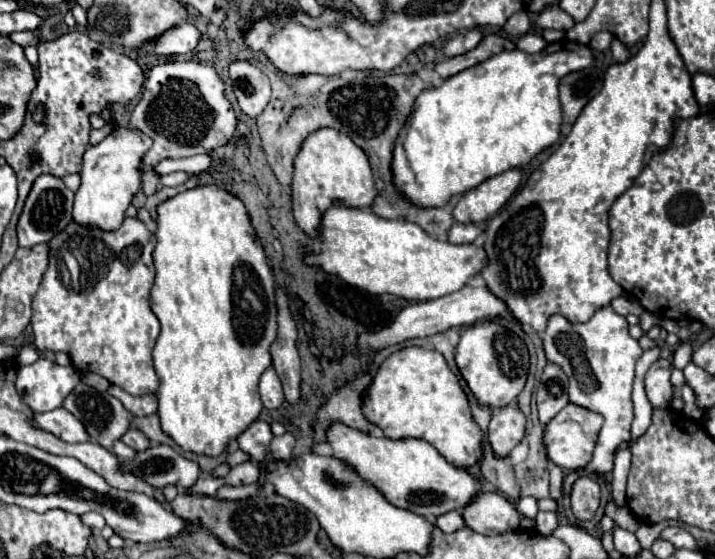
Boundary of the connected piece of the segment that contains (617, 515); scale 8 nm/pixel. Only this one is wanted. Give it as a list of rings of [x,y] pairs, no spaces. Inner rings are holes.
[[[607,503],[607,507],[605,507],[605,515],[609,515],[609,517],[617,523],[617,527],[621,527],[621,529],[637,531],[637,527],[639,527],[639,521],[633,517],[633,513],[631,513],[627,507],[617,509],[613,503]]]

